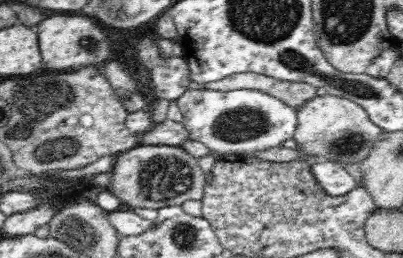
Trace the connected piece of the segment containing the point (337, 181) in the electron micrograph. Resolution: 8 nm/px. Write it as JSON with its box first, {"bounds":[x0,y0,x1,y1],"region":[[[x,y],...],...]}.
{"bounds":[310,161,358,196],"region":[[[318,161],[312,163],[310,168],[318,180],[318,185],[322,186],[324,192],[330,196],[341,196],[358,187],[352,175],[336,162]]]}

